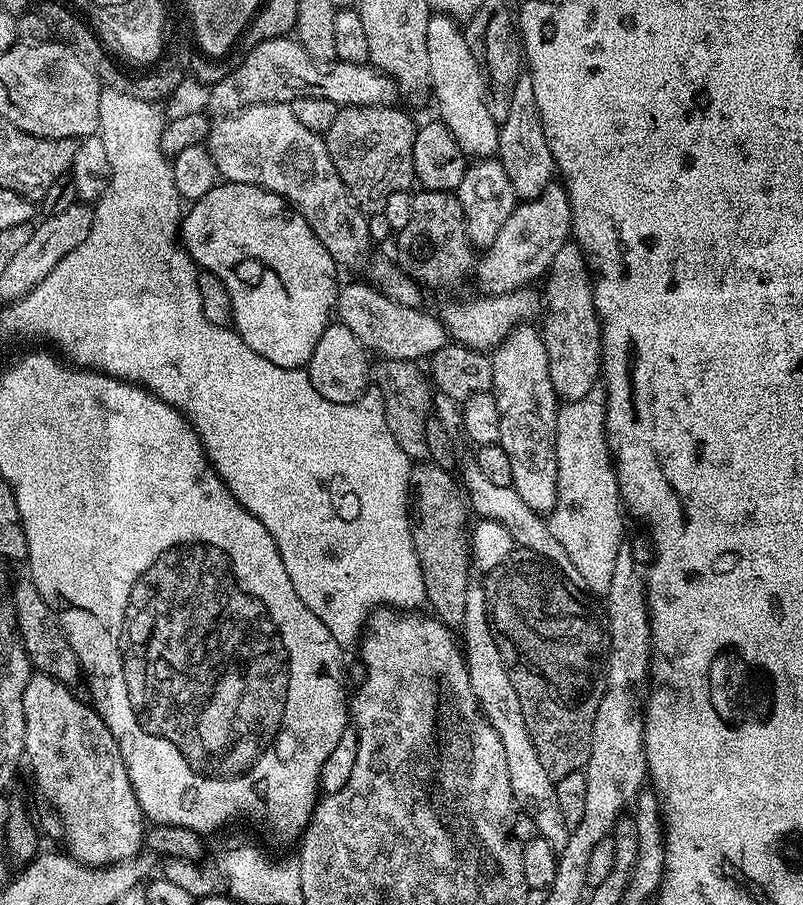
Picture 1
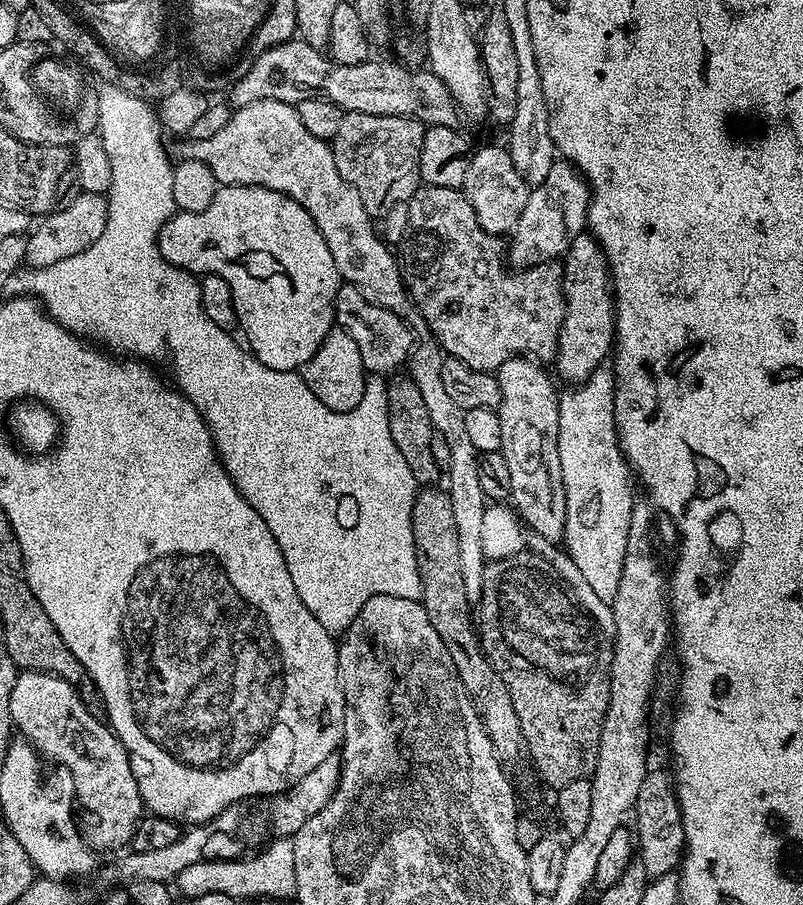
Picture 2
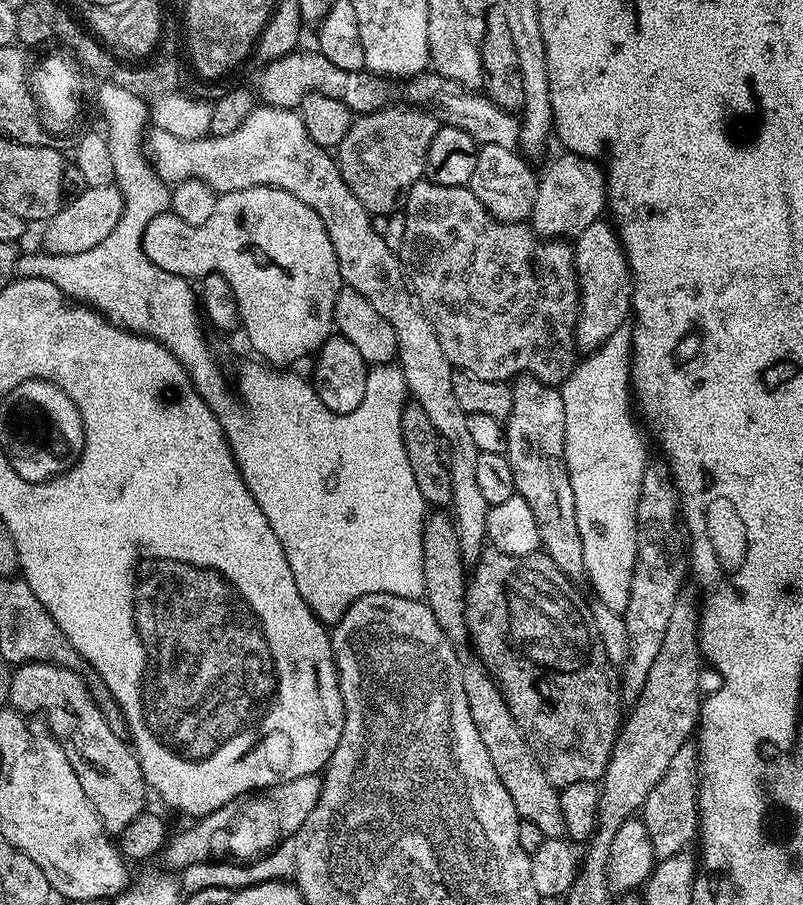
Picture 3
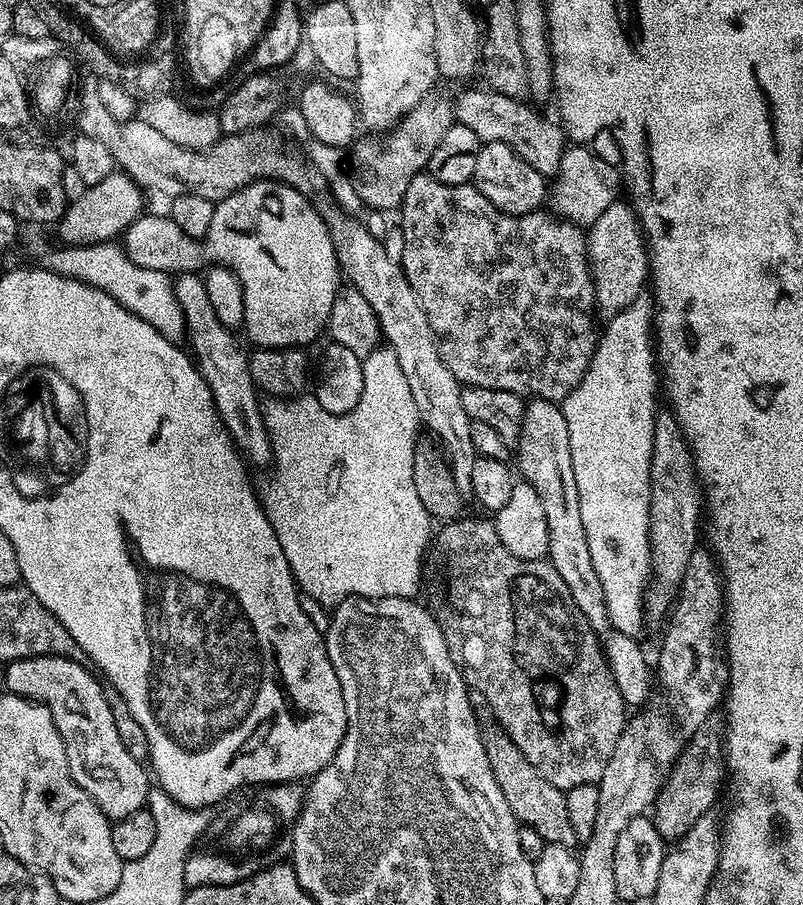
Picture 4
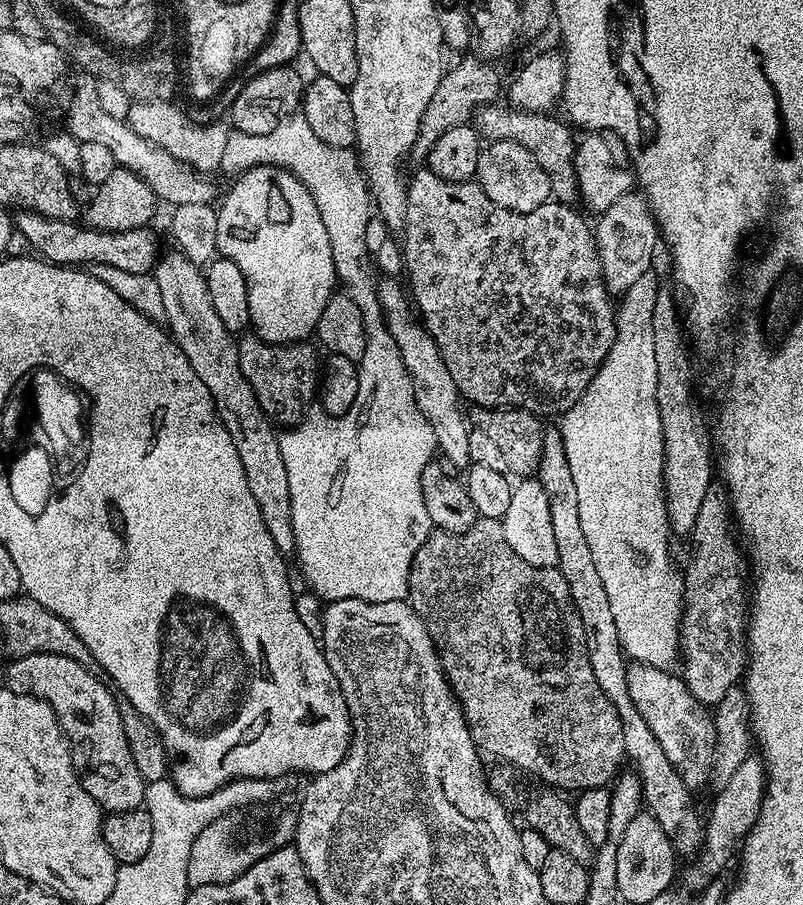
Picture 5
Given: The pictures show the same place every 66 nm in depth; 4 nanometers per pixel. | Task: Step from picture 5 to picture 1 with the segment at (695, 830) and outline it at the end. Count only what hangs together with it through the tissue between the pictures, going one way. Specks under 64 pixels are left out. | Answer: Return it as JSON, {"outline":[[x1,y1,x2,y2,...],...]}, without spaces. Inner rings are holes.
{"outline":[[531,323,519,324,502,341,497,348,491,349,492,386,491,393,498,402,498,418,500,419,500,445,510,458,510,471,514,473,512,487,516,488,519,497,527,506,541,514,551,513,556,505,556,410,558,397,550,382,548,355,544,345,544,337,539,331,532,329]]}

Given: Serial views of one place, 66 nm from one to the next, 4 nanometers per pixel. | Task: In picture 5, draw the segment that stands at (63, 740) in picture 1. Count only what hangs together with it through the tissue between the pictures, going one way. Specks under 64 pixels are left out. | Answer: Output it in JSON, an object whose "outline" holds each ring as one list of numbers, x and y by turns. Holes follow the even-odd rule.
{"outline":[[43,652,18,656,11,663,6,687,11,692,48,701,72,748,72,764,76,767,76,775,79,776,86,794,90,794,90,798,94,798,108,814,141,807,146,782,142,774,138,774,134,758,130,758,126,730,122,730,122,718,118,718,116,698,109,685,97,673,86,670,78,666,78,662,58,654]]}

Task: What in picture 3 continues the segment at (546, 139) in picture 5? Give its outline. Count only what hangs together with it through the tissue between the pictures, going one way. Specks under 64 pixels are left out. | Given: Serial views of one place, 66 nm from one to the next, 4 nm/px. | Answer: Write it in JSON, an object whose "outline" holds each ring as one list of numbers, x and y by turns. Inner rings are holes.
{"outline":[[429,70,415,77,412,96,417,105,423,106,436,117,441,125,458,130,466,130,477,145,493,144,515,149,520,142,520,122,513,113,498,106,487,94,464,88,456,80,442,77,439,73]]}

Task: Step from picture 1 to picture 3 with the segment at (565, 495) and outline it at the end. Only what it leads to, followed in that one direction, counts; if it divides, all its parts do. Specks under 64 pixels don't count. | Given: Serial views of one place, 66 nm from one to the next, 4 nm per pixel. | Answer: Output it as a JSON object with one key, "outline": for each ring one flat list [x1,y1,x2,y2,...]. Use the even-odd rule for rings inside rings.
{"outline":[[631,327,616,328,606,342,587,353,559,385,558,391,566,410,564,461,570,474,570,490,574,490,574,518,584,547,584,575,587,583,592,583,598,603,622,614,630,598,630,582,636,565,636,503,646,463,644,440,634,415]]}

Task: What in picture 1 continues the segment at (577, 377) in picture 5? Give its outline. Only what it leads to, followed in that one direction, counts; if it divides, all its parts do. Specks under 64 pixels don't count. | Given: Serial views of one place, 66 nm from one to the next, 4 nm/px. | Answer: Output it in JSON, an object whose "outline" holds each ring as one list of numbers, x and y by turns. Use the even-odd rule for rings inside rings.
{"outline":[[417,191,412,197,410,222,406,222,395,239,395,263,425,289,452,288,467,272,469,275,473,271,474,245,466,234,462,206,453,193],[525,286,513,292,504,292,501,296,488,296,484,300,456,300,438,312,444,322,444,329,455,343,463,344,465,348,472,348,475,352,487,353,497,348,499,344,519,324,532,322,541,315,542,296,535,287]]}

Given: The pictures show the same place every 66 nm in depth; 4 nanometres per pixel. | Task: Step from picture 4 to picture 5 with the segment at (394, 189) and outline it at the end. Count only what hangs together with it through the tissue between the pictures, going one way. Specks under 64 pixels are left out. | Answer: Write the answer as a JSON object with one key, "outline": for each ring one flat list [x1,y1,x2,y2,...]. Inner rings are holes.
{"outline":[[479,58,471,59,462,61,457,68,449,67,445,71,444,76,438,82,438,90,434,90,434,98,430,98,430,106,426,106,426,114,422,114,422,122,420,123,414,149,414,156,417,156,420,162,427,161,434,142,438,142,438,138,442,138,442,134,446,134,446,130,454,130,454,126,462,126,469,123,475,117,477,108,493,103,497,99,496,95,499,92,501,95,502,84,500,88,500,76,496,73,497,65]]}

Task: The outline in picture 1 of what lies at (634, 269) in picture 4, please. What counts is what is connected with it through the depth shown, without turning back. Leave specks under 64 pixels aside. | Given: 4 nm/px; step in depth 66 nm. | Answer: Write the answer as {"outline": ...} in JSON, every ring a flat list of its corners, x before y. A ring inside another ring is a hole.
{"outline":[[569,242,554,254,554,262,550,262,543,284,542,335,548,355,550,382,561,401,577,400,597,387,601,375,600,319,592,297,592,274,579,244]]}

